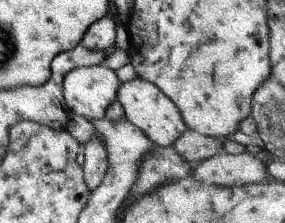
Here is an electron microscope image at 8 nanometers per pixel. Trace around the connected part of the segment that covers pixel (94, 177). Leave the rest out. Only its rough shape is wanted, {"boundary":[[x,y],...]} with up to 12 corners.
{"boundary":[[96,136],[84,142],[81,166],[91,193],[106,174],[107,153]]}

